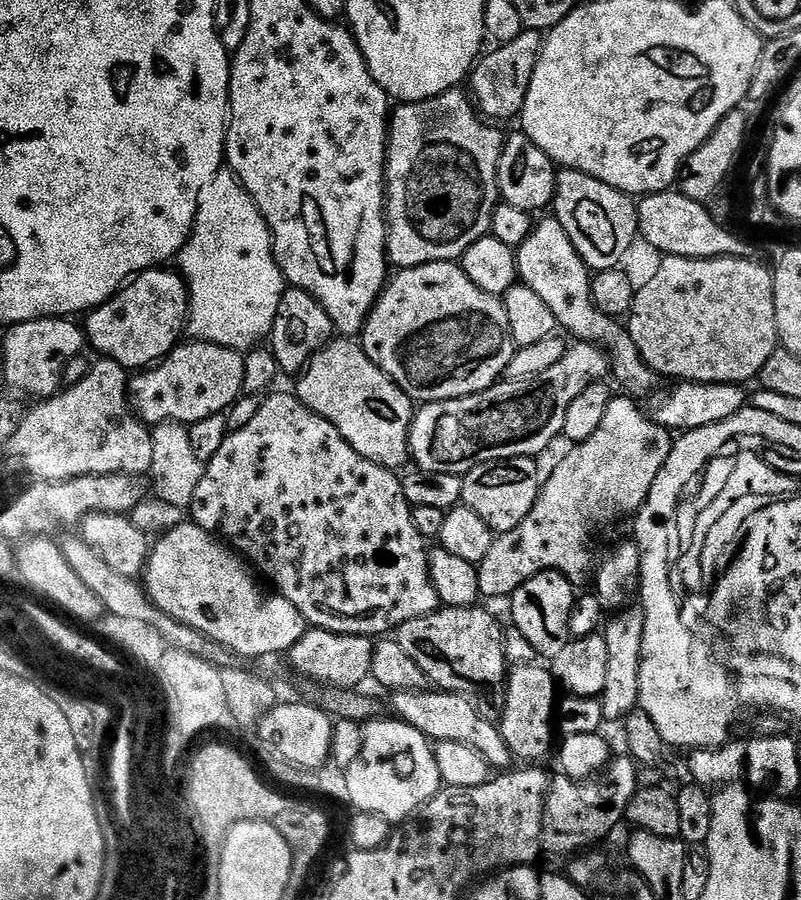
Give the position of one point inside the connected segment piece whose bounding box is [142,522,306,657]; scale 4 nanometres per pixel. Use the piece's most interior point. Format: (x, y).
(194, 577)

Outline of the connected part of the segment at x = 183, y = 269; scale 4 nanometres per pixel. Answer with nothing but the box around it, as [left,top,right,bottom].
[178,170,286,353]

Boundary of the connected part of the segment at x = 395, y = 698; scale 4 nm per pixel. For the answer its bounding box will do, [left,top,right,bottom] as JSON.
[391,691,513,770]

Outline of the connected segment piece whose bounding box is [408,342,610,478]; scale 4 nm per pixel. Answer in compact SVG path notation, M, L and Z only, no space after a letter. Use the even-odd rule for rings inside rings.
M587 342L573 343L563 354L562 359L555 366L550 366L550 370L546 370L542 374L538 374L529 380L504 380L487 388L484 392L479 392L473 396L463 396L461 400L439 400L433 404L423 405L412 417L412 429L408 432L408 447L410 449L411 459L416 460L415 467L422 472L437 472L438 474L454 474L461 478L470 470L474 470L480 464L494 464L498 460L509 460L510 458L518 458L519 456L539 457L539 452L544 452L557 439L561 439L564 431L564 423L566 422L566 410L570 410L570 406L574 403L574 398L578 398L578 394L582 394L582 390L586 390L586 386L591 384L599 384L609 375L610 365L608 362L608 354L603 348Z

